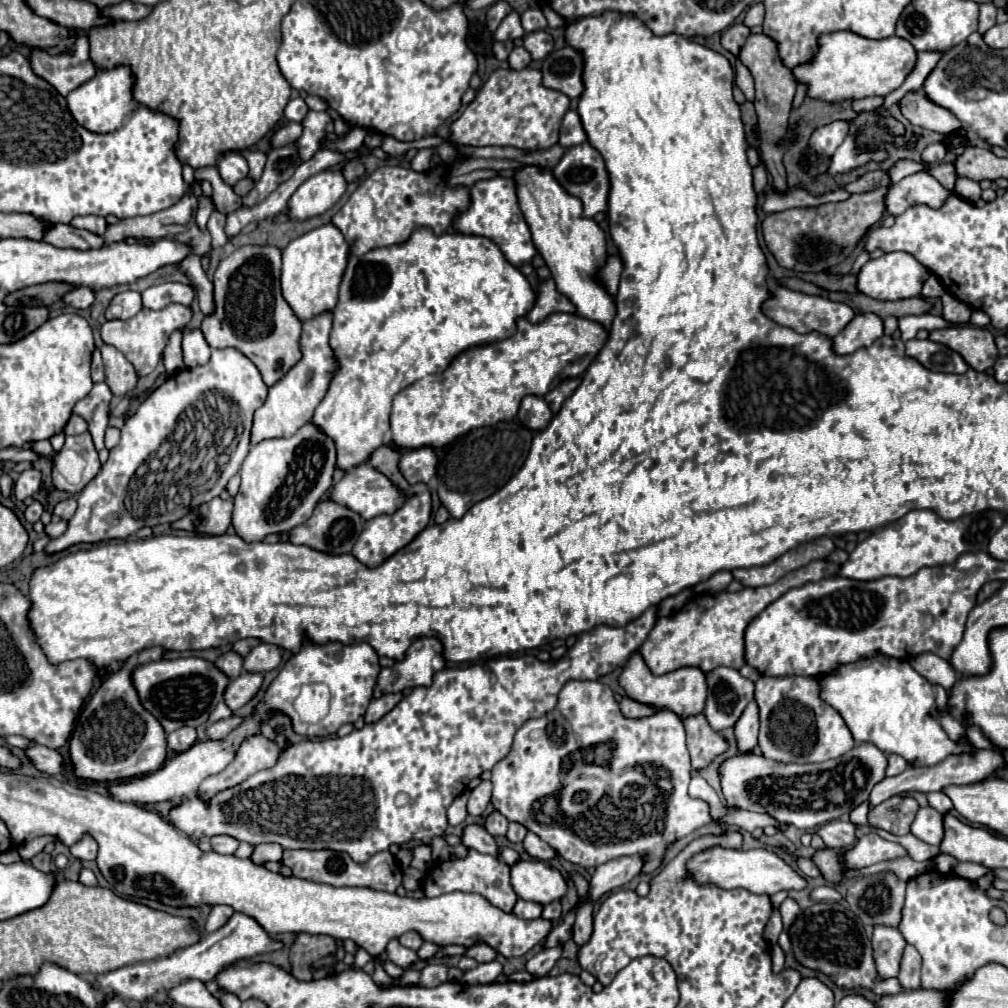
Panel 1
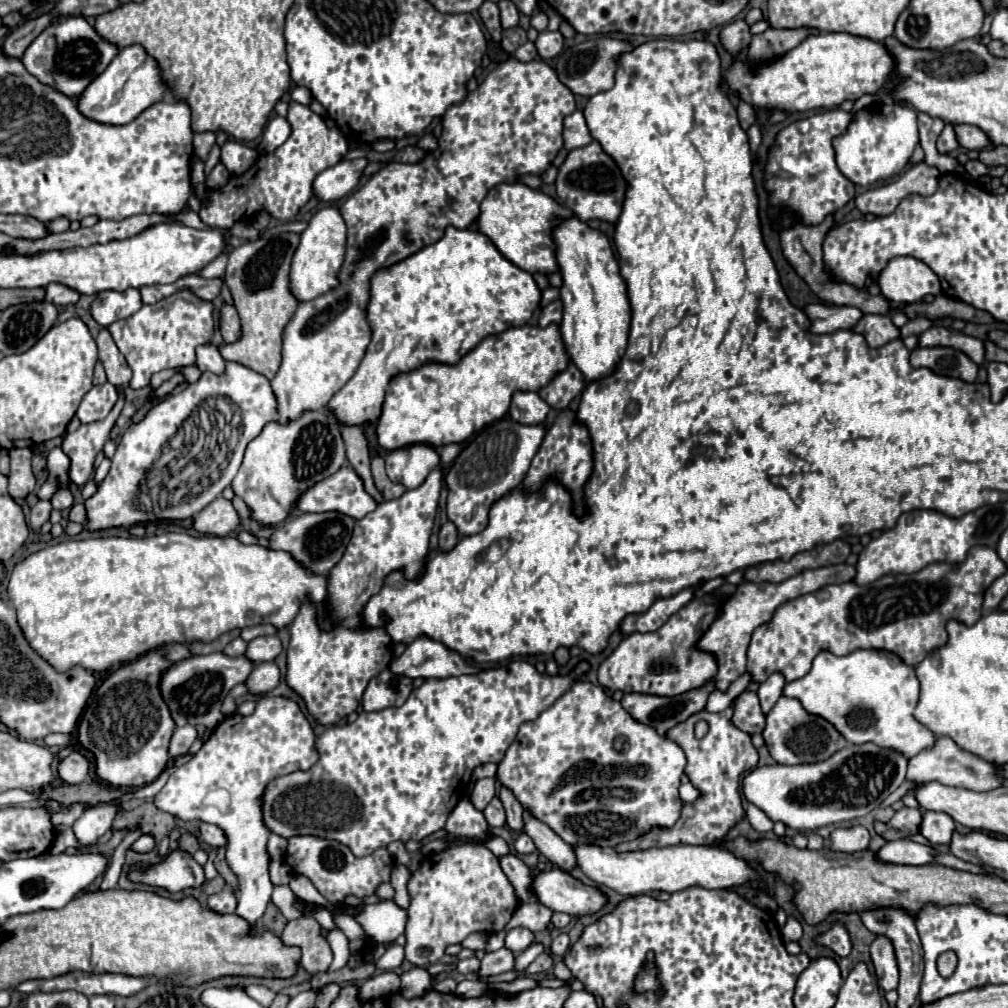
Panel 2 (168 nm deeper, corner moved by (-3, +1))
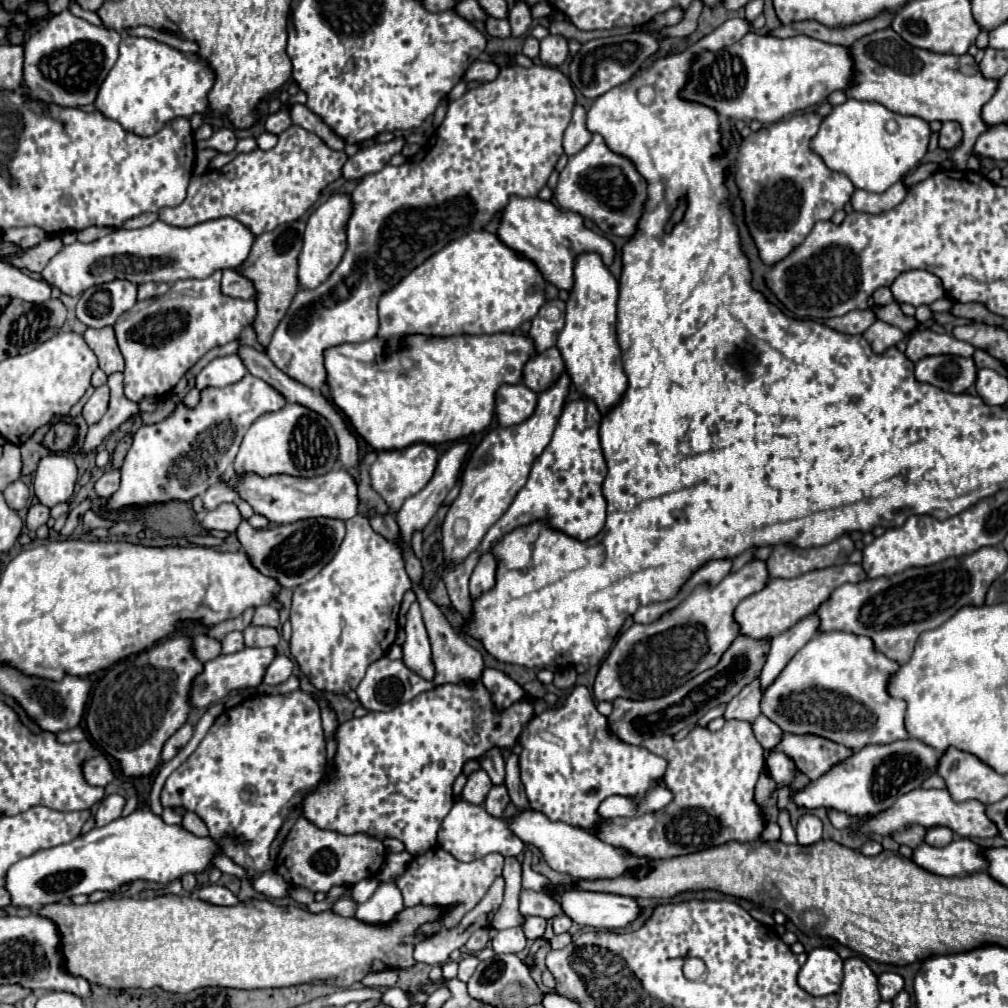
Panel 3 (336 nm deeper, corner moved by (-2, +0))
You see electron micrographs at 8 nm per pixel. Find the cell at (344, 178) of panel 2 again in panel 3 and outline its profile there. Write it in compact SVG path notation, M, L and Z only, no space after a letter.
M397 136L391 142L385 144L373 144L369 148L359 150L355 156L351 156L345 166L343 166L343 176L347 180L359 180L367 174L379 172L383 166L389 164L389 160L401 152L401 148L405 146L405 138Z

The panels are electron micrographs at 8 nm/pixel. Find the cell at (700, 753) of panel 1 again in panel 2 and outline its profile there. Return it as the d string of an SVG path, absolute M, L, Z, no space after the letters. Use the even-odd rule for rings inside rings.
M726 709L722 713L700 711L688 717L688 721L682 721L680 725L668 731L668 737L674 739L684 749L688 759L686 775L702 791L702 797L694 803L694 807L684 805L682 817L678 819L674 829L652 829L650 833L630 843L618 845L616 847L618 853L642 851L650 847L670 847L670 845L708 845L724 837L742 819L744 811L742 811L742 799L740 799L740 779L746 771L756 767L758 751L752 745L750 735L736 729L730 723L730 717L732 717L732 709ZM700 719L706 719L710 725L710 731L706 733L704 739L694 737L694 725Z

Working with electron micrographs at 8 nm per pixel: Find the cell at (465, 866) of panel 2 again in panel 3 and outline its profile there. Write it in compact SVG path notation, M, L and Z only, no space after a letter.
M435 846L427 850L421 856L415 856L403 876L397 880L397 886L403 894L405 906L417 906L417 904L427 904L427 906L455 906L447 916L443 916L443 926L453 928L459 924L459 920L485 896L493 880L501 874L503 870L503 856L501 854L487 854L479 860L473 862L459 862L453 858L447 850L441 846Z

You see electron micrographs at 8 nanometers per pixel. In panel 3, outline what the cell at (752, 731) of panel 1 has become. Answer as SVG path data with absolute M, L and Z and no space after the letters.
M811 614L799 620L795 626L791 626L791 630L779 634L779 638L773 638L769 658L761 674L761 688L767 688L779 676L779 672L791 660L791 656L797 650L801 650L817 632L819 632L819 616Z

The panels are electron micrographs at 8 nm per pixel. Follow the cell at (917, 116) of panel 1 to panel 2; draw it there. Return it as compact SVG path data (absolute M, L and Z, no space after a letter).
M954 125L956 139L966 149L984 149L990 145L988 137L974 125Z

